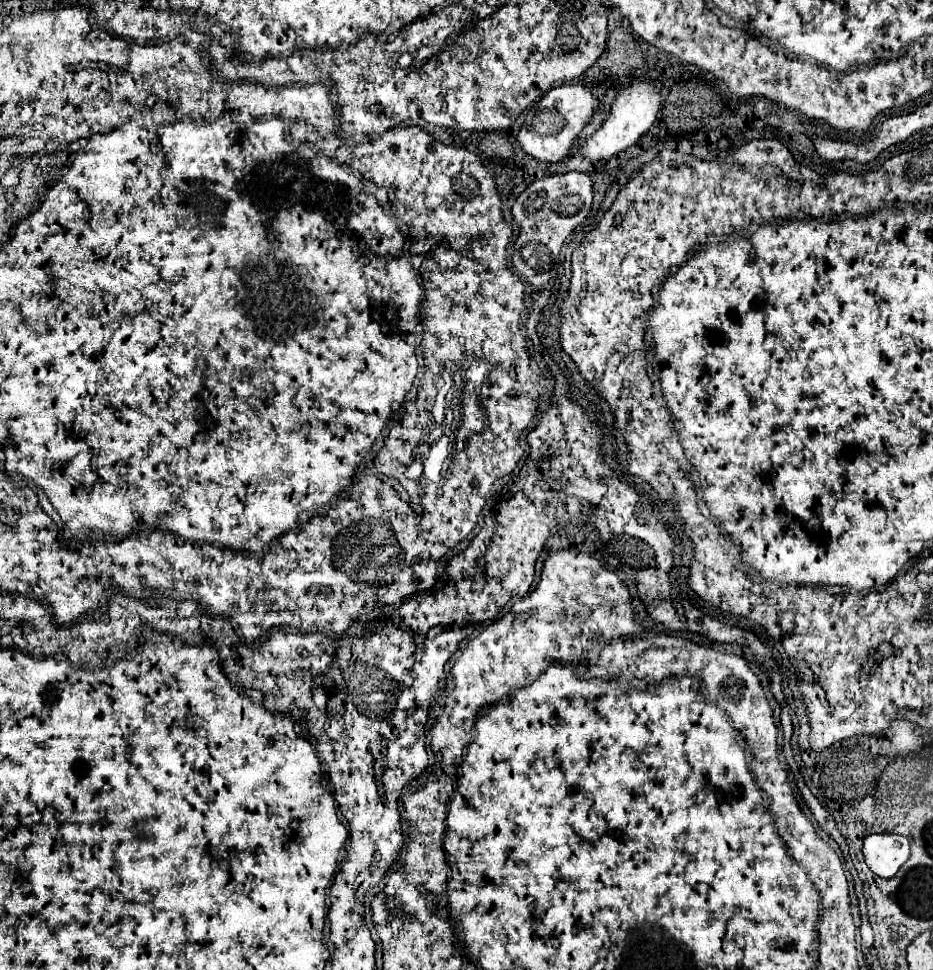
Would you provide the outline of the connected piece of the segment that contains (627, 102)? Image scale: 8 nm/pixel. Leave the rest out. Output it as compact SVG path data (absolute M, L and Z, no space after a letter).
M634 79L628 87L624 87L614 105L612 111L608 115L608 119L602 123L602 127L584 141L584 145L580 147L580 151L596 161L596 159L608 159L614 153L630 147L632 143L636 143L642 137L642 131L648 131L650 125L656 121L656 113L660 107L660 95L658 95L658 83L650 83L648 79Z

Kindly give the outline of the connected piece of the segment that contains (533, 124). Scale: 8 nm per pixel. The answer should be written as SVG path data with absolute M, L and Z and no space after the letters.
M566 83L560 85L552 91L548 91L536 105L534 109L528 111L526 123L522 125L518 133L518 143L522 149L532 155L538 161L562 161L570 157L570 149L580 135L580 131L592 121L594 113L598 109L598 99L594 97L590 87L578 85L578 83Z

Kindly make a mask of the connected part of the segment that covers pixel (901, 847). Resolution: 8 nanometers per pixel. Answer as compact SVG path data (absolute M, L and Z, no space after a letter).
M874 833L864 839L864 859L866 865L878 877L892 877L910 857L910 843L902 835L894 833Z

